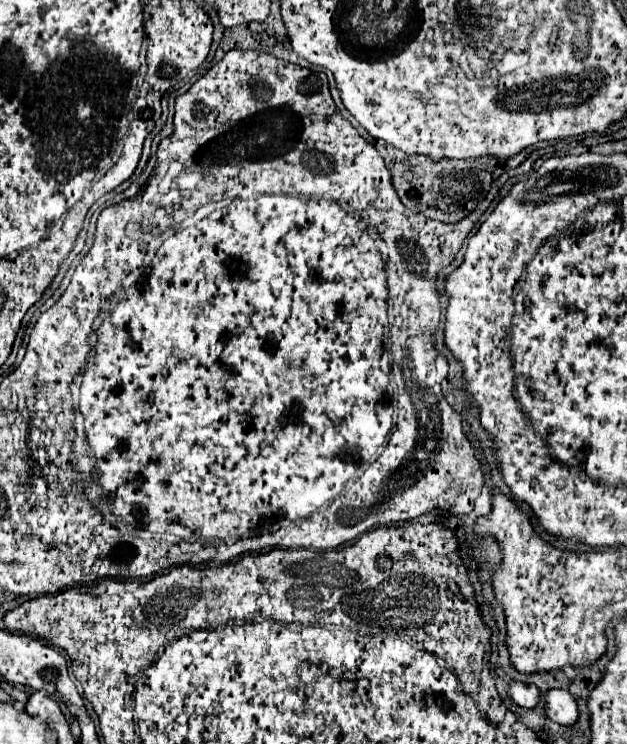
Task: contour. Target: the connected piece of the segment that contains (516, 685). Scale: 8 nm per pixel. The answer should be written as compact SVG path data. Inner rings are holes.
M512 682L510 684L510 698L516 706L534 710L540 702L540 690L536 686L528 686L524 682Z

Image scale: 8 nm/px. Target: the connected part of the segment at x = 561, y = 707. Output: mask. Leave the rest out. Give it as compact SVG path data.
M550 690L546 694L546 716L562 726L574 726L578 718L578 706L568 690Z

